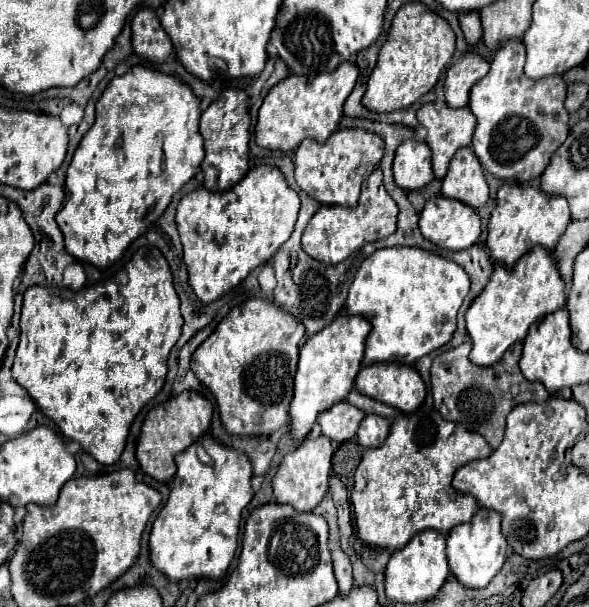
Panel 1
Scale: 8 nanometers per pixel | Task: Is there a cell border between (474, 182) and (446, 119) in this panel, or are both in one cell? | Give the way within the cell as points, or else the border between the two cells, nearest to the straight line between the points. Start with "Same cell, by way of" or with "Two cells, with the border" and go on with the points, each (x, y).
Two cells, with the border (441, 181), (448, 171), (452, 156), (460, 148), (471, 147)

